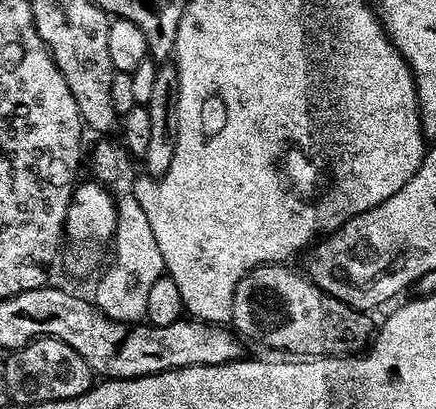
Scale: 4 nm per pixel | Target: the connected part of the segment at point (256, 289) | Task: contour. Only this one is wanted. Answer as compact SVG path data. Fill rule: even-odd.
M265 263L248 271L238 281L232 298L231 326L241 340L261 343L264 347L273 347L276 351L289 351L296 357L343 357L363 352L374 338L373 316L357 307L330 297L319 285L313 283L307 274L291 271L284 263Z

